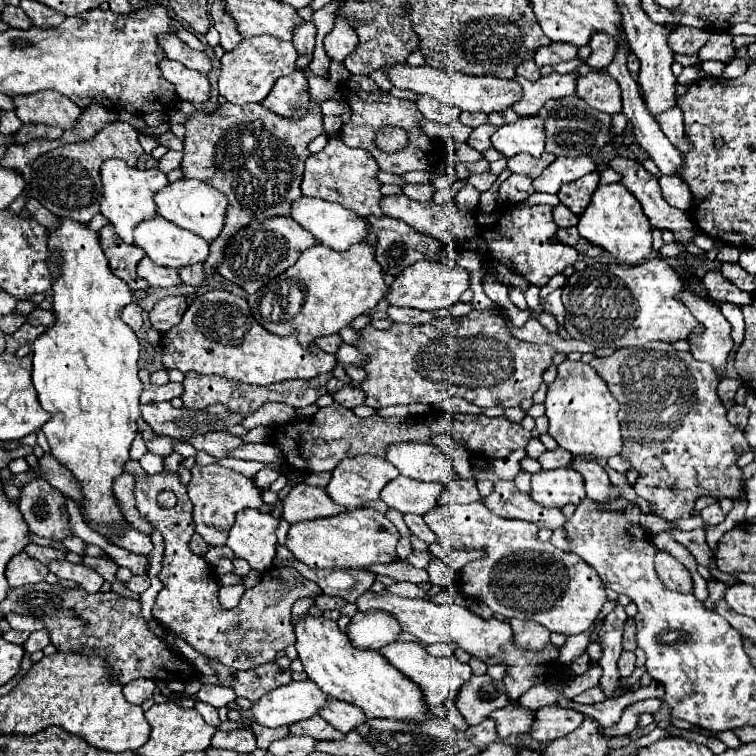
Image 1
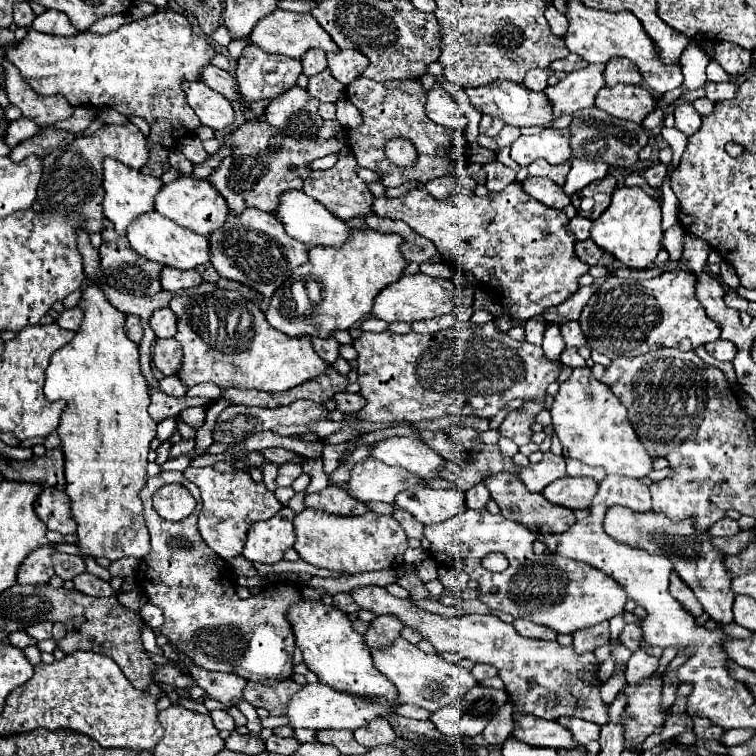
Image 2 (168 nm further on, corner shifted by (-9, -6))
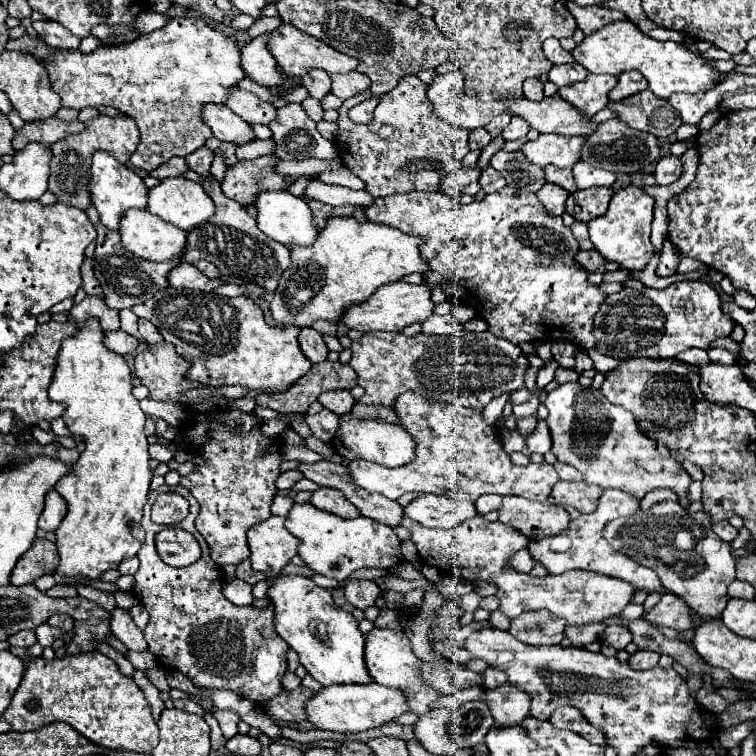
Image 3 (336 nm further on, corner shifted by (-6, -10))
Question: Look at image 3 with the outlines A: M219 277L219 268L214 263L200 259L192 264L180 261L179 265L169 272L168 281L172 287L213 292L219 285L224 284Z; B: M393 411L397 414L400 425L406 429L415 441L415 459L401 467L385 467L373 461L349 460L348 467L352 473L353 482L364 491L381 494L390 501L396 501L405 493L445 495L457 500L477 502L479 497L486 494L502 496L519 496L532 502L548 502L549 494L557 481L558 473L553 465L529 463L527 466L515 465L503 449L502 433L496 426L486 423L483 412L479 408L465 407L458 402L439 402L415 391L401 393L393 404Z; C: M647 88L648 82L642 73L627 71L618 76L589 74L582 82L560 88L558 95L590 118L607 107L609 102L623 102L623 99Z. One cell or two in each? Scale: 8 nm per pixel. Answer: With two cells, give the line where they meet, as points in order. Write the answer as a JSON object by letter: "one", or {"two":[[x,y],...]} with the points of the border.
{"A":{"two":[[192,264],[207,276],[218,278]]},"B":"one","C":{"two":[[618,76],[616,83],[607,95],[610,101]]}}

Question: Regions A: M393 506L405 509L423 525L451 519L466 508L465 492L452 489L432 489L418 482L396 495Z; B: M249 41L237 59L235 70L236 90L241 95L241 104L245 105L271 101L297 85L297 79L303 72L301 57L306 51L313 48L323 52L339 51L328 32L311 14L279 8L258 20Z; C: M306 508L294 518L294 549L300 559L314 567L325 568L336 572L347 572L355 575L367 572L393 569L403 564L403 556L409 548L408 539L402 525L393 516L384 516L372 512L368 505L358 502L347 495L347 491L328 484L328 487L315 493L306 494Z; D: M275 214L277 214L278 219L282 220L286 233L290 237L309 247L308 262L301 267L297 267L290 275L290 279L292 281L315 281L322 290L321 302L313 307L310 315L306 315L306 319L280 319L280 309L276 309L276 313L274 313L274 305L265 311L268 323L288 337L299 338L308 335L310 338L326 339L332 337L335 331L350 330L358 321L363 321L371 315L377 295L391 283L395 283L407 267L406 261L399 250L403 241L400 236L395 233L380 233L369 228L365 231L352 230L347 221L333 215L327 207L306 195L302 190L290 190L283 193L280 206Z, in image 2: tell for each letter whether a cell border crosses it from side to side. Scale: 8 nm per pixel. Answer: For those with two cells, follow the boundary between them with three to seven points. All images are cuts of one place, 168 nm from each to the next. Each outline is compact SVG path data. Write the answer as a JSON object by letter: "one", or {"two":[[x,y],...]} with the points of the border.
{"A":"one","B":{"two":[[251,42],[267,52],[285,54],[300,60]]},"C":{"two":[[306,508],[323,510],[327,513],[344,516],[360,515],[371,510]]},"D":{"two":[[352,230],[347,240],[341,246],[313,246],[309,248]]}}

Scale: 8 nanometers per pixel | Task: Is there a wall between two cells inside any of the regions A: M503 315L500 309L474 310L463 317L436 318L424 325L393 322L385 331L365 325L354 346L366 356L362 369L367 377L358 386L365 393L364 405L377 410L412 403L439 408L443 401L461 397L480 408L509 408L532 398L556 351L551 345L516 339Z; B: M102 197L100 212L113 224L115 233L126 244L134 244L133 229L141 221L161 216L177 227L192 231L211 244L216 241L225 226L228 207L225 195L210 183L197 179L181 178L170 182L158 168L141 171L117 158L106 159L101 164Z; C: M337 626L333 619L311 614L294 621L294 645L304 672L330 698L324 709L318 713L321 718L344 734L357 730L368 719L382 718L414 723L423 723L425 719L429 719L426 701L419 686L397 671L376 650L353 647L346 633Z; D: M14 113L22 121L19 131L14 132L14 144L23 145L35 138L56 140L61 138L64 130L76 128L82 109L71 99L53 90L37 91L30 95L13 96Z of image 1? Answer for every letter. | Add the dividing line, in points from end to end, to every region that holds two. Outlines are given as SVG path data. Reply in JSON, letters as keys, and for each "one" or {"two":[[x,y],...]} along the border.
{"A":"one","B":{"two":[[170,182],[153,196],[158,215]]},"C":{"two":[[330,698],[355,704],[368,718]]},"D":{"two":[[22,124],[42,123],[54,125],[63,130]]}}

